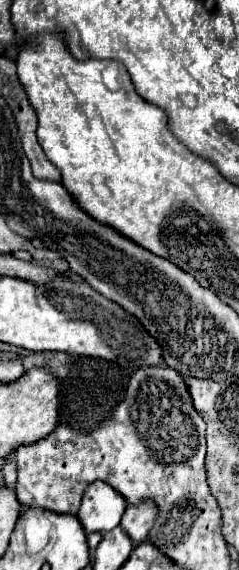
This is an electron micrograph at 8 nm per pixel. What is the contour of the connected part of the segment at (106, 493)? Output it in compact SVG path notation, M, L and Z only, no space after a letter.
M94 481L88 485L82 497L78 521L86 533L106 533L120 523L124 509L126 501L120 497L120 493L116 493L116 489L112 489L108 483Z

